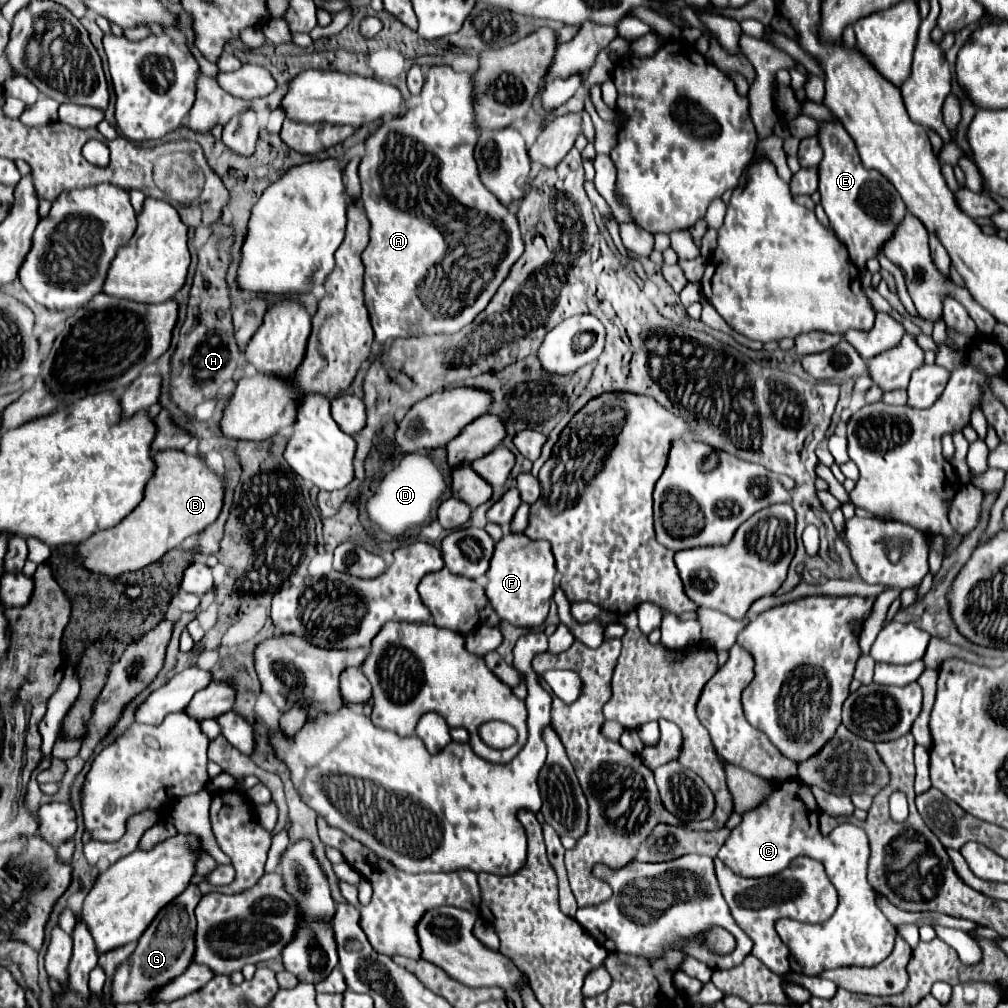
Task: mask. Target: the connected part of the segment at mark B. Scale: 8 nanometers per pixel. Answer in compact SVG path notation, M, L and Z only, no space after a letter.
M164 450L154 456L154 462L154 478L146 484L142 502L120 524L94 534L76 548L78 562L82 562L86 570L110 578L140 570L160 560L186 538L200 534L218 518L224 496L224 478L212 474L198 454L188 456L180 450Z

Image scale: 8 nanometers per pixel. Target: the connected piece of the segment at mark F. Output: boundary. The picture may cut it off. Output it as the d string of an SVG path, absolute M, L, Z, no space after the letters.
M506 530L504 536L496 542L494 558L486 572L486 596L490 598L492 608L500 620L508 620L516 626L540 626L548 614L550 598L554 594L554 556L550 542L530 540L526 534L516 534Z

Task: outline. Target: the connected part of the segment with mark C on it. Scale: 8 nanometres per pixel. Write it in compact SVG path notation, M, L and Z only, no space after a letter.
M796 778L782 782L782 786L776 786L772 780L766 780L766 782L770 784L770 792L768 792L766 800L762 800L760 806L746 810L742 814L742 822L730 832L730 838L726 838L722 850L718 852L718 858L732 872L736 872L738 876L744 876L744 878L760 878L760 876L780 874L794 858L800 858L800 856L816 858L818 862L822 862L824 868L826 868L826 874L830 876L830 882L838 890L838 898L840 898L840 904L838 904L834 916L830 920L826 920L824 924L802 924L802 922L794 922L794 920L778 920L776 922L778 936L790 948L798 966L808 976L820 974L820 972L830 970L830 968L840 968L840 966L878 966L878 962L888 958L888 954L894 948L896 928L878 910L878 906L874 902L876 892L872 890L872 886L866 880L866 872L868 872L866 862L870 858L866 832L862 828L854 826L854 824L842 824L842 826L838 826L836 830L832 830L830 834L824 836L820 832L820 826L818 826L818 818L820 818L818 804L816 804L816 822L812 824L810 822L810 810L806 806L806 800L802 798L804 794L810 794L808 784L802 784L802 780L796 780Z

